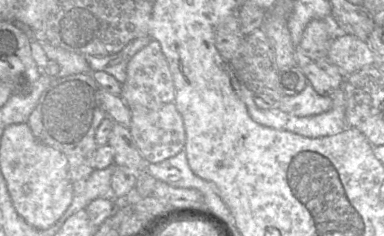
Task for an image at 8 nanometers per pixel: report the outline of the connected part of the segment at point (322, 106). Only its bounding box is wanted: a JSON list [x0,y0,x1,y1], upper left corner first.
[276,82,332,117]

